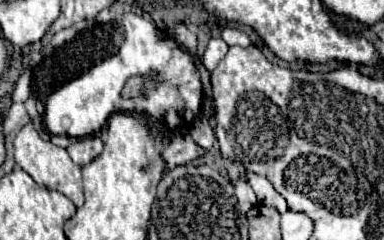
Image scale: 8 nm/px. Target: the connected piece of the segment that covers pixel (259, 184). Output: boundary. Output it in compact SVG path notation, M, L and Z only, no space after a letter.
M247 172L245 178L247 178L247 182L251 184L251 188L255 190L259 204L273 206L273 208L277 208L279 212L285 212L285 210L287 210L285 198L273 188L273 184L271 184L265 176L259 176L259 174L255 174L255 172Z

